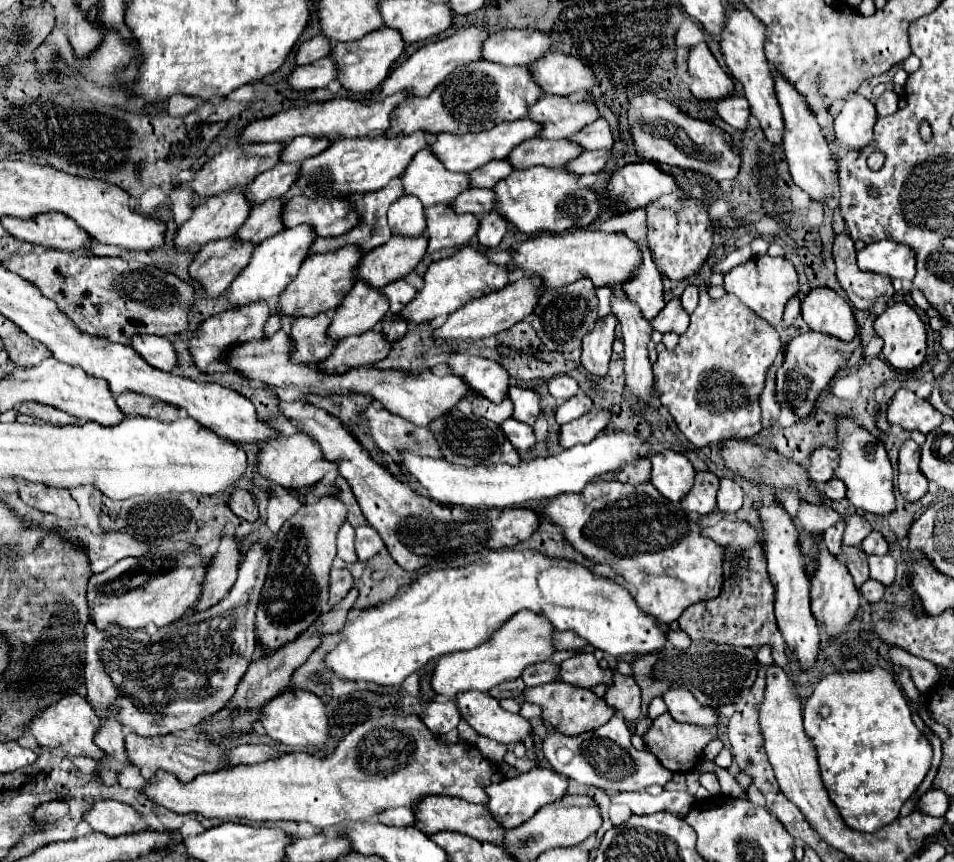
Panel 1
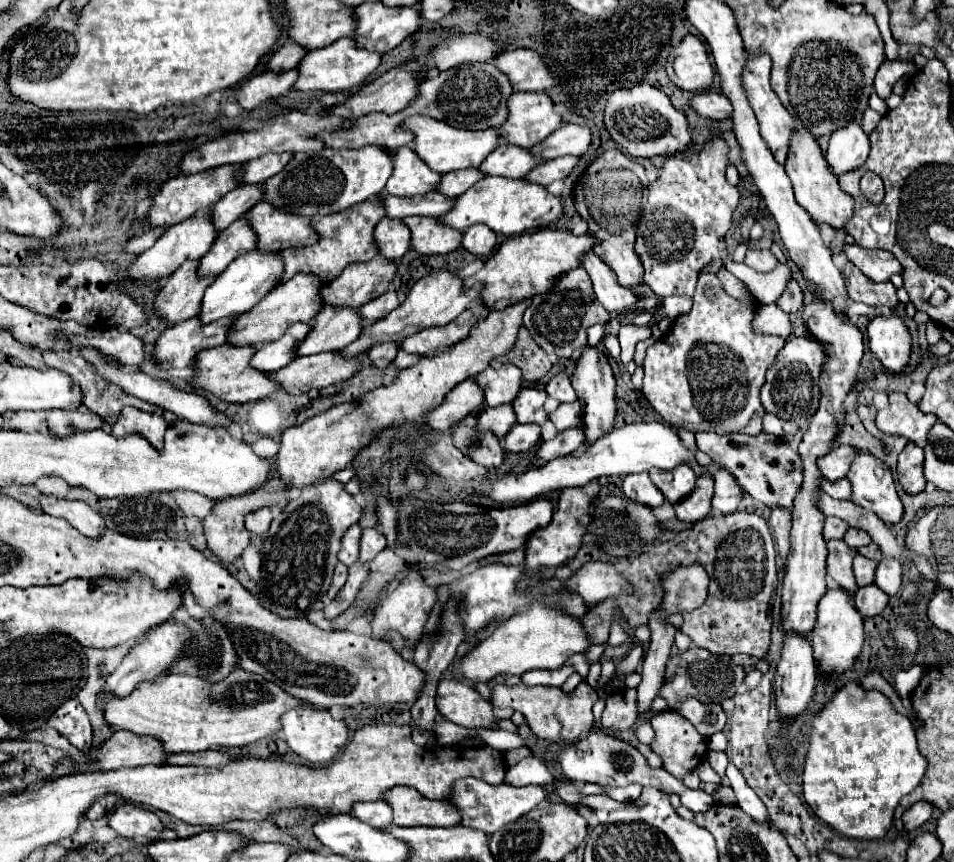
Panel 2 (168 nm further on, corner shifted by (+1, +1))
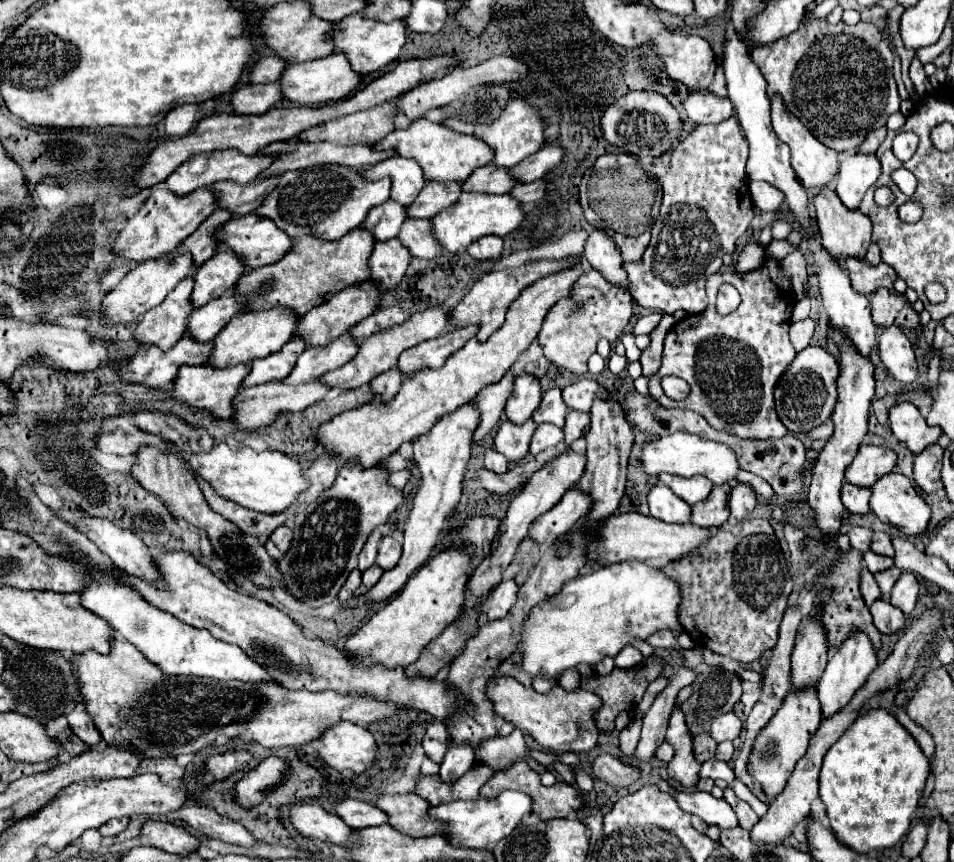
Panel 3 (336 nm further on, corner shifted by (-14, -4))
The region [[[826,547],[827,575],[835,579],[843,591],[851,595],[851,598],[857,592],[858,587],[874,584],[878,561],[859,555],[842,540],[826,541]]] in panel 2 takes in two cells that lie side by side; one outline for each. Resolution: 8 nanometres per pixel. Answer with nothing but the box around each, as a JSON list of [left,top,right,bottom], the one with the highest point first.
[[826,540,858,598],[852,552,878,587]]

